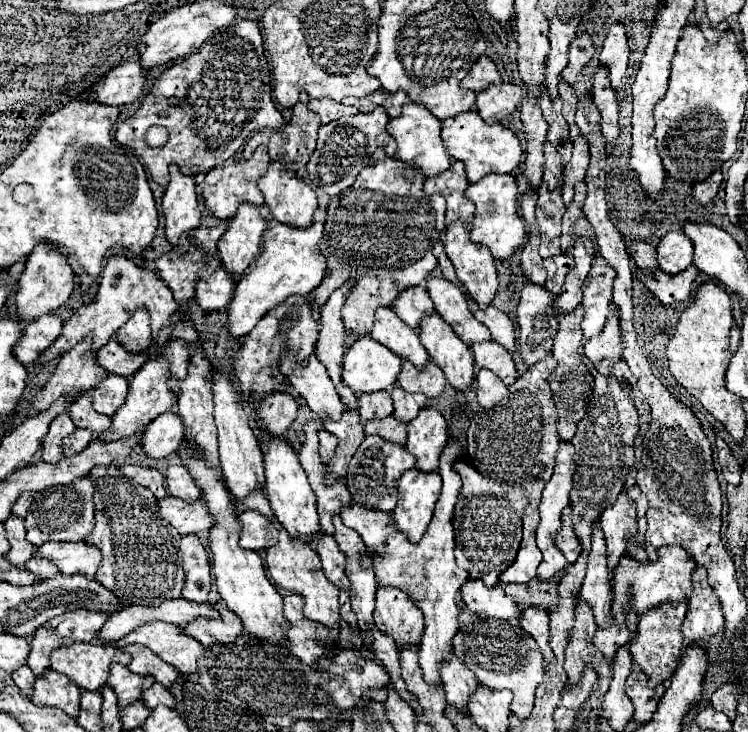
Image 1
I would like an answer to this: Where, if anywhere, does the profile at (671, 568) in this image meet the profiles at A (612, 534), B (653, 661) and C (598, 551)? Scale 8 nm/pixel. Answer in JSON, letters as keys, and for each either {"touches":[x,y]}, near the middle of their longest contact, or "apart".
{"A":{"touches":[618,563]},"B":{"touches":[664,603]},"C":{"touches":[611,604]}}

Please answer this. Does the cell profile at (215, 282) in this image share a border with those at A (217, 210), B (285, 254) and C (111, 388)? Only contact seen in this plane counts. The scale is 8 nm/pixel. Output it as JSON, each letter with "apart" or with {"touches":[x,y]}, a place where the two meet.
{"A":"apart","B":{"touches":[231,294]},"C":"apart"}

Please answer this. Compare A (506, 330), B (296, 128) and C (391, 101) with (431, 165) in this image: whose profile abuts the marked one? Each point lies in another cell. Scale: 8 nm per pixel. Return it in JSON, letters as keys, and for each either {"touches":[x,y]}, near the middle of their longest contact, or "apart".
{"A":"apart","B":"apart","C":{"touches":[401,110]}}

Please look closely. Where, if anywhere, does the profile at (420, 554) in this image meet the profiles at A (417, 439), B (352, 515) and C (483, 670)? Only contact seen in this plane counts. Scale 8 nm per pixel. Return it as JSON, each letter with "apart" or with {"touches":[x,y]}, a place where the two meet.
{"A":{"touches":[441,454]},"B":{"touches":[383,544]},"C":{"touches":[457,630]}}

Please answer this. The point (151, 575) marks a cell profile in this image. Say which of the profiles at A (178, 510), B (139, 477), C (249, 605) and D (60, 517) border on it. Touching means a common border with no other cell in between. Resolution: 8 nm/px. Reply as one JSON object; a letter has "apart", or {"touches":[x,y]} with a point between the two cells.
{"A":{"touches":[167,520]},"B":{"touches":[137,483]},"C":"apart","D":{"touches":[94,506]}}

